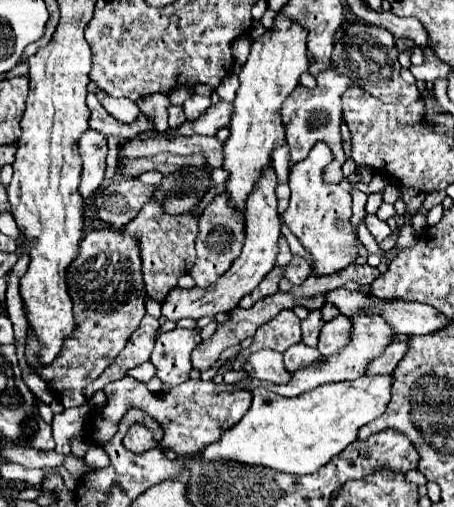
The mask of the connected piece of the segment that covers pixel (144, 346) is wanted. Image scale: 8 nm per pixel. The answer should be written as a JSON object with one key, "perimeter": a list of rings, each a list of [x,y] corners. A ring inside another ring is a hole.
{"perimeter":[[[145,315],[141,319],[141,325],[137,327],[137,331],[129,337],[129,343],[125,345],[125,349],[117,355],[117,359],[113,361],[113,365],[109,365],[97,381],[89,383],[89,391],[91,395],[95,391],[101,391],[107,383],[117,381],[121,377],[125,377],[127,369],[133,369],[145,361],[149,361],[151,351],[153,351],[153,343],[155,343],[155,333],[159,329],[159,321],[151,315]]]}

